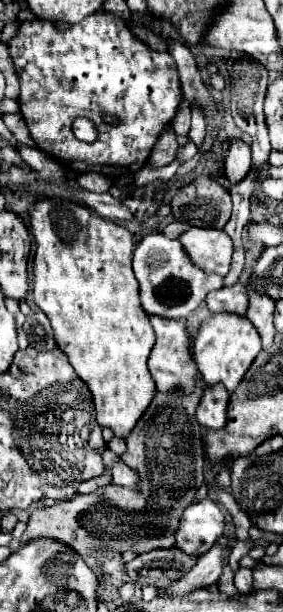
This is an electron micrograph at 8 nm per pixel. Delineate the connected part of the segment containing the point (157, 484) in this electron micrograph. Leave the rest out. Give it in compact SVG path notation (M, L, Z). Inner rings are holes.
M195 388L191 394L183 390L175 394L157 392L147 414L125 438L127 452L121 458L139 474L139 486L121 488L109 484L97 492L79 494L55 506L35 510L21 540L27 542L27 538L49 536L65 542L81 556L87 556L101 546L109 546L113 540L121 542L175 534L183 510L203 486L203 430L195 418L201 394L203 388Z

